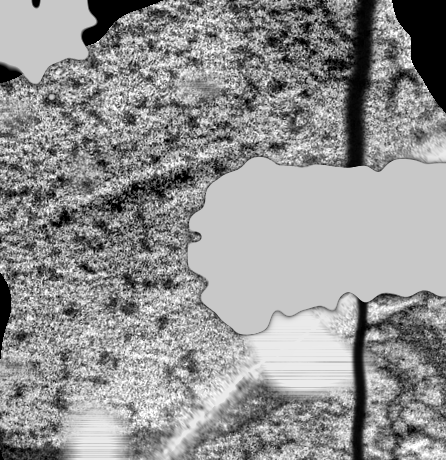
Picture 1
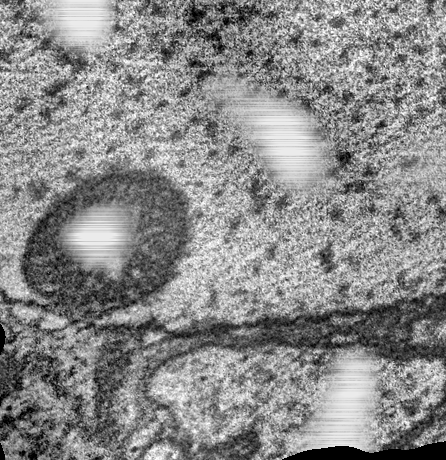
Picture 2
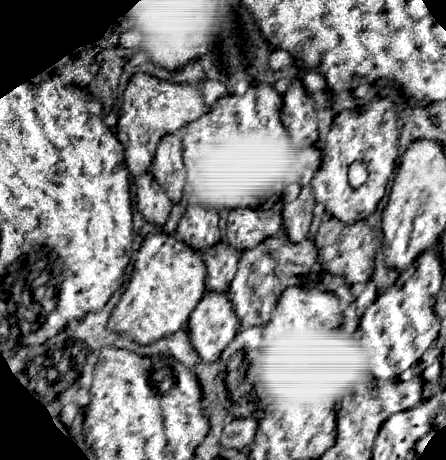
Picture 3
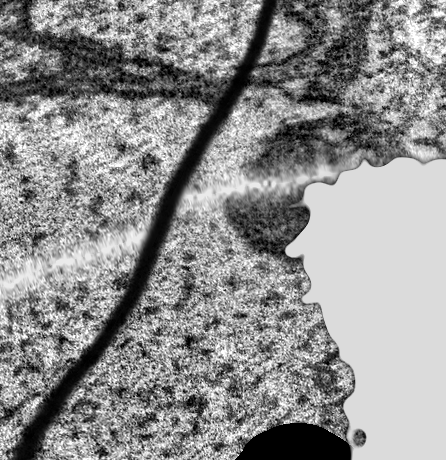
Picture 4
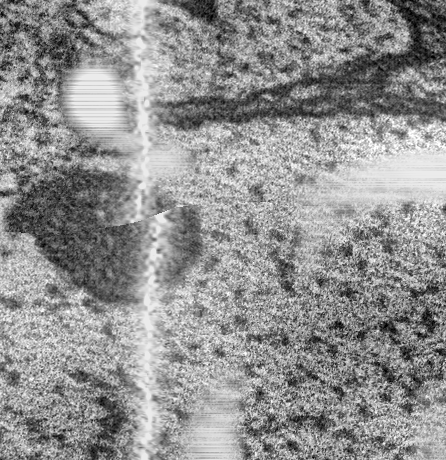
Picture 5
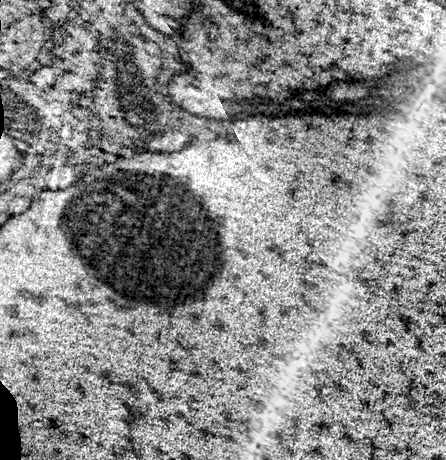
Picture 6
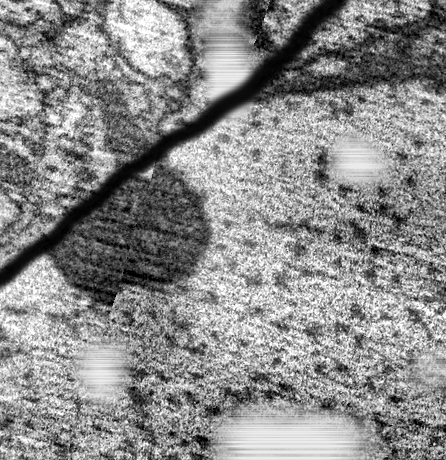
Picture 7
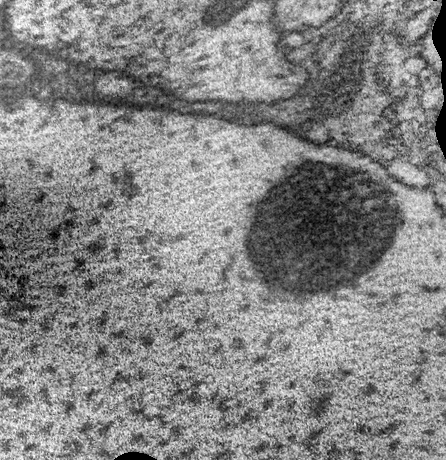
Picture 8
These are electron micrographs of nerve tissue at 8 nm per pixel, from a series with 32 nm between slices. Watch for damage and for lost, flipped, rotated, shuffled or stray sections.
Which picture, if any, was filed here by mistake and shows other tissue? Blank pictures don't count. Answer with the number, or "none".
3

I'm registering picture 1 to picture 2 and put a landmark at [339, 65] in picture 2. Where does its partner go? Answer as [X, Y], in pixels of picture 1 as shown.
[90, 192]

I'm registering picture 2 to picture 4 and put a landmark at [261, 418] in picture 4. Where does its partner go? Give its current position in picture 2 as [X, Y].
[128, 6]

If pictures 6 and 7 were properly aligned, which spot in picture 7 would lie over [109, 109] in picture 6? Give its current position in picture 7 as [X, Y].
[98, 151]

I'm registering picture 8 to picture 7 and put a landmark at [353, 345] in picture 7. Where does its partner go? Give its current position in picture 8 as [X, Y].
[109, 352]

